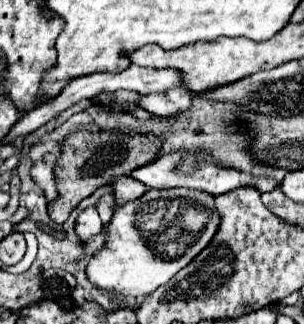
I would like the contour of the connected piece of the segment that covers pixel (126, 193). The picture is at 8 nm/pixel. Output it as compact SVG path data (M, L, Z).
M118 178L118 182L114 182L114 196L116 196L118 204L134 200L134 198L142 196L144 192L148 192L148 186L134 178Z

